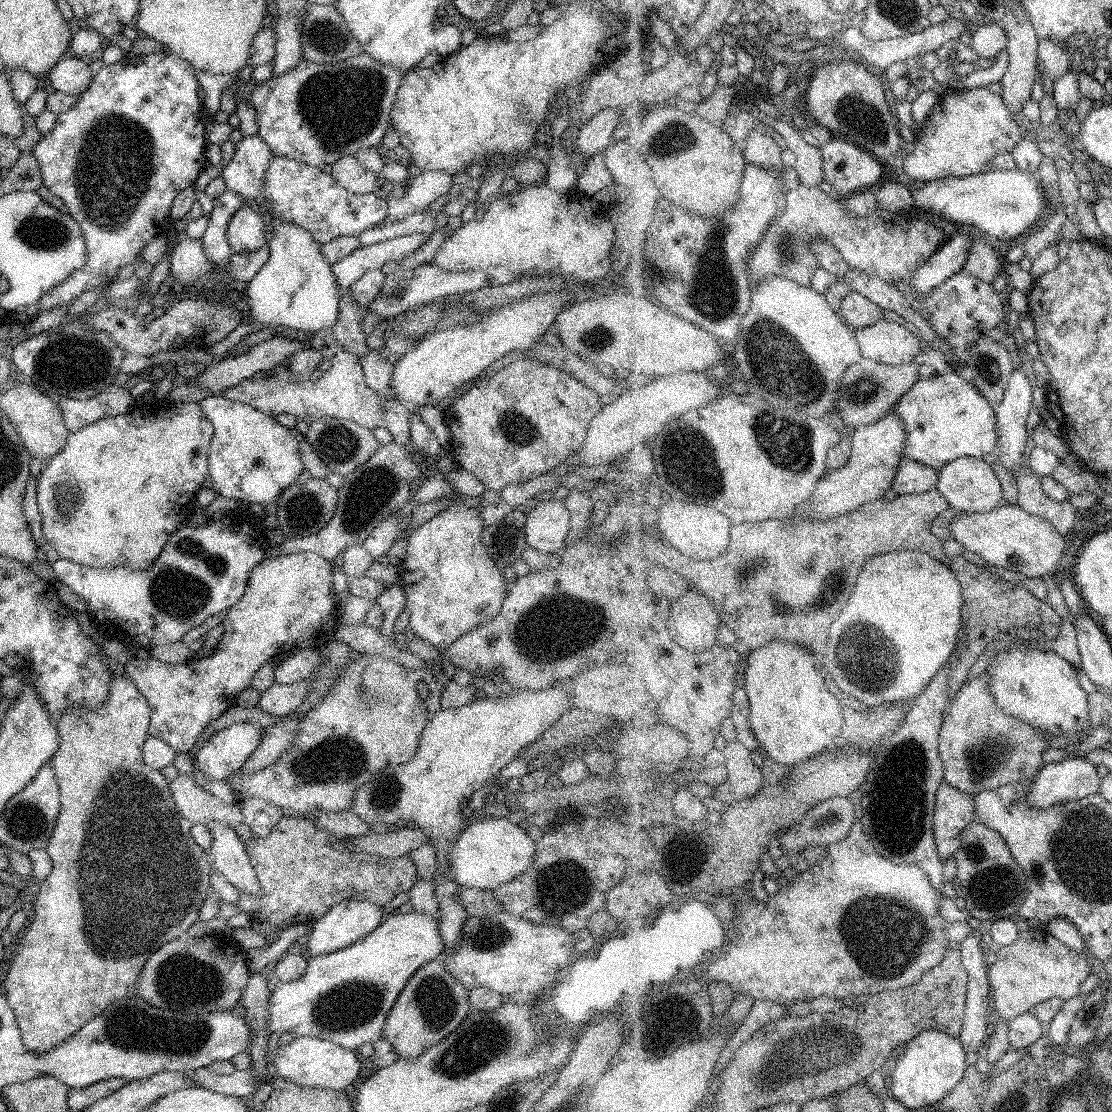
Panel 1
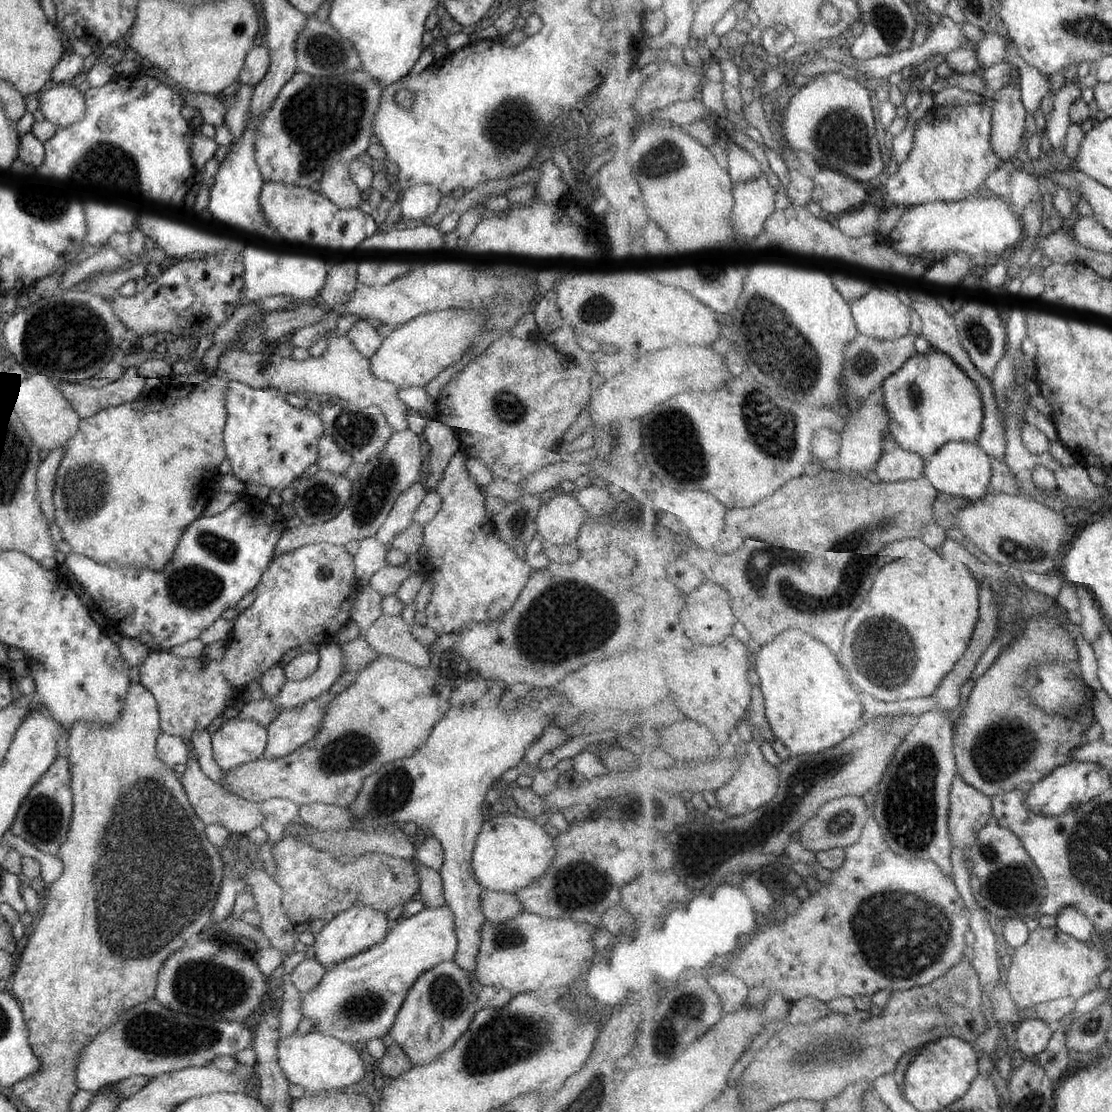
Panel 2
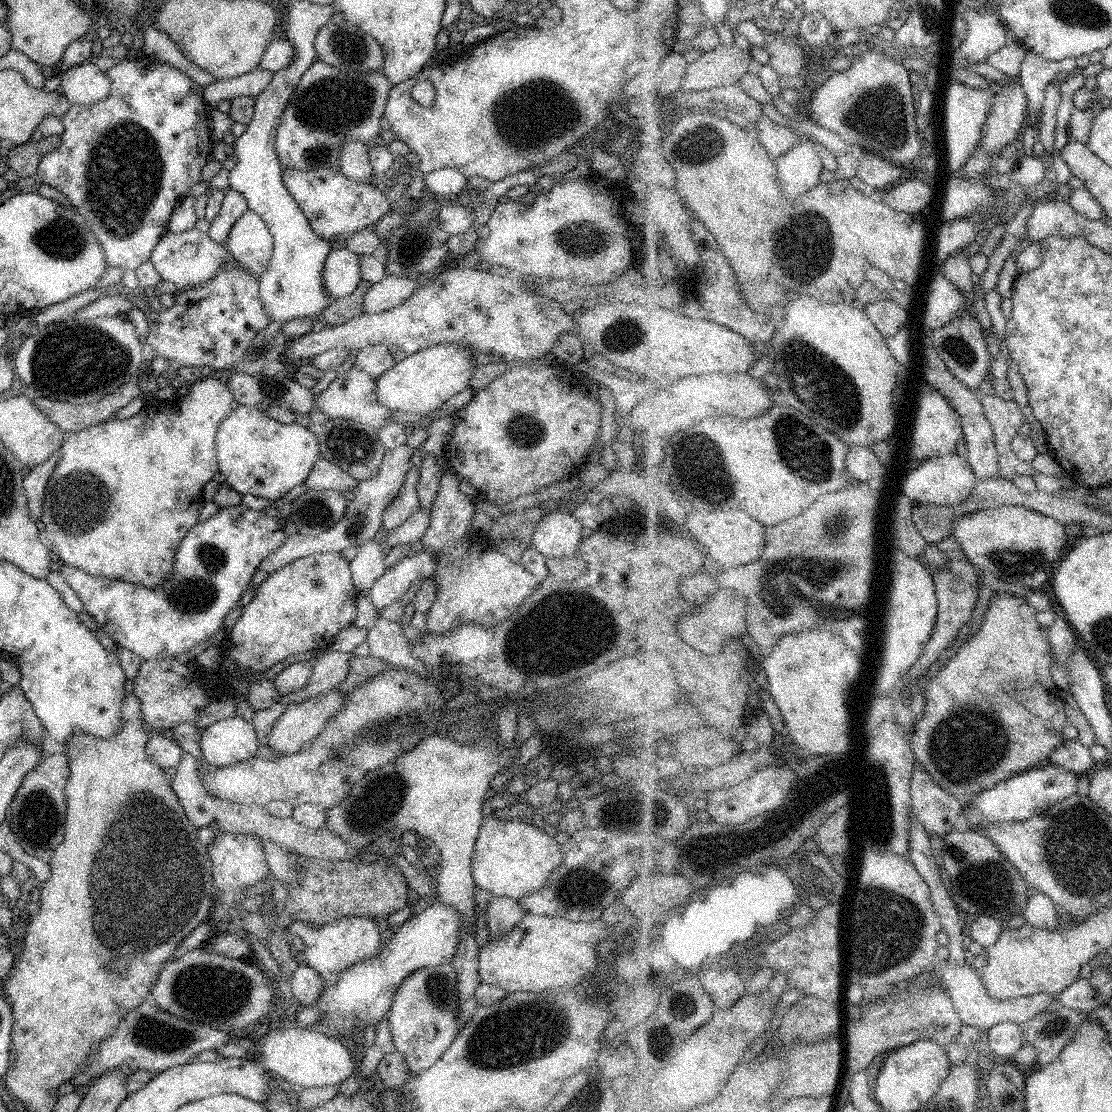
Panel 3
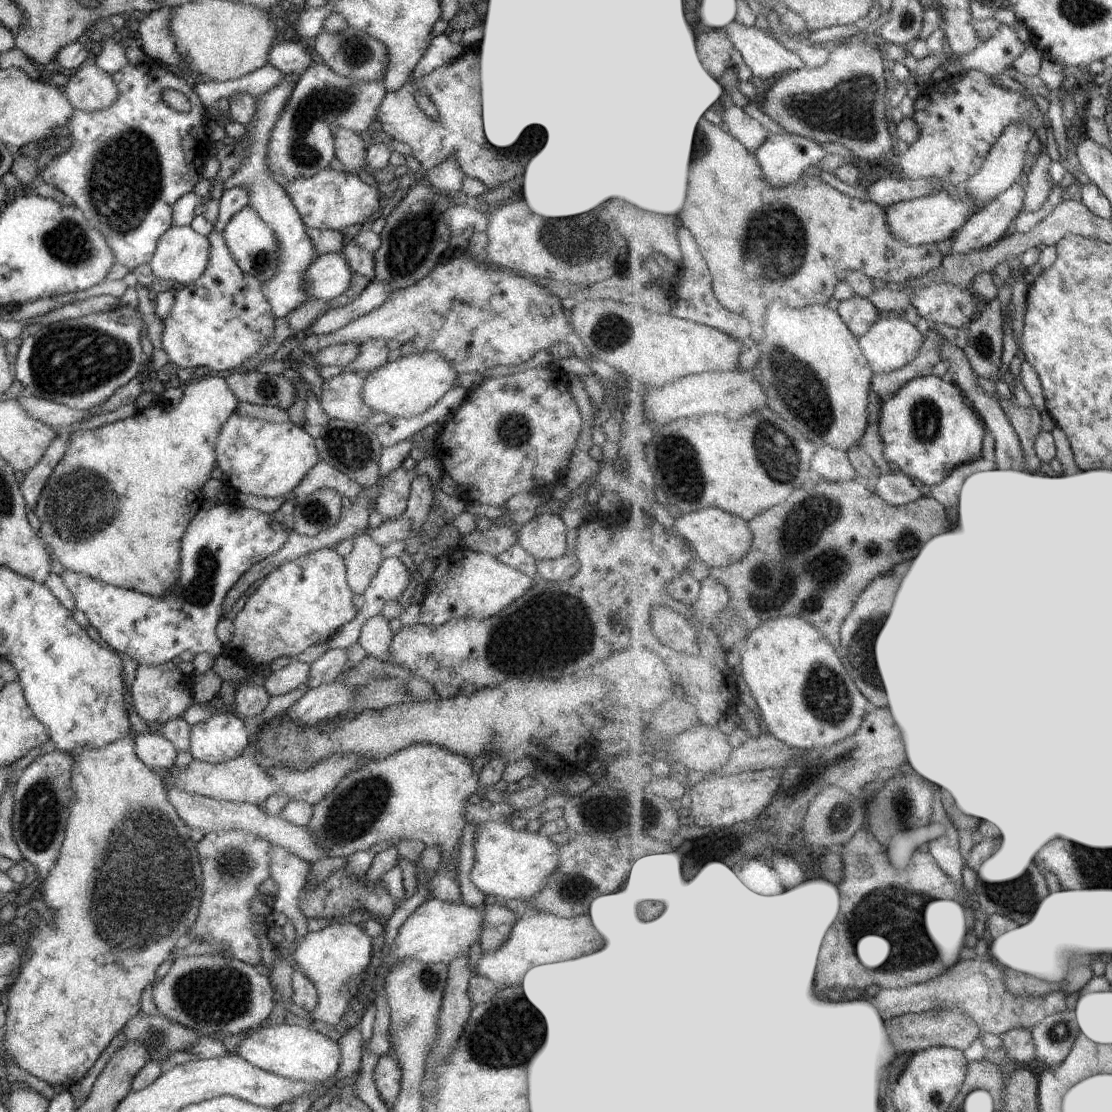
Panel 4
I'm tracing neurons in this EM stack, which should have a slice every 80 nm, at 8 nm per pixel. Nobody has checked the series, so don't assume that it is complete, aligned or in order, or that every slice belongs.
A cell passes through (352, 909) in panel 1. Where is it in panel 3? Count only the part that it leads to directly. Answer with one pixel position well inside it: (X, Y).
(332, 948)

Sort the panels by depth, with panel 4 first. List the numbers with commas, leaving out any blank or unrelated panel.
4, 3, 2, 1

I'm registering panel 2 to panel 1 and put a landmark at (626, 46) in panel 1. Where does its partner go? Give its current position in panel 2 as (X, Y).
(613, 57)

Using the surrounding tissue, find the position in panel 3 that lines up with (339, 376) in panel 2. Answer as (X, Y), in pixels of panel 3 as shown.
(352, 399)

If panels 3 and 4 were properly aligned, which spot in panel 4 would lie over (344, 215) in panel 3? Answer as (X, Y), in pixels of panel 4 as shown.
(341, 215)

